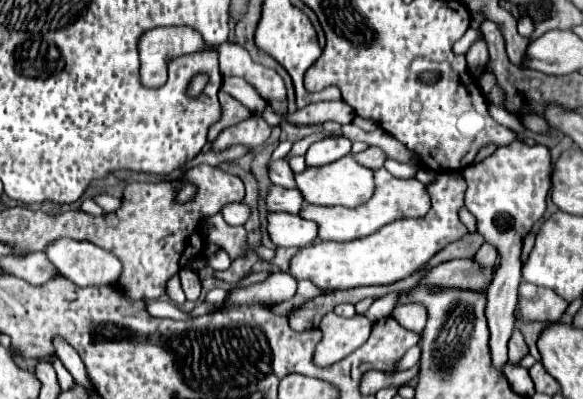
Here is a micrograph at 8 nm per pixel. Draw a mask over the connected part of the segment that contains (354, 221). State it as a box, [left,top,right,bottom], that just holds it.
[302,169,430,241]

